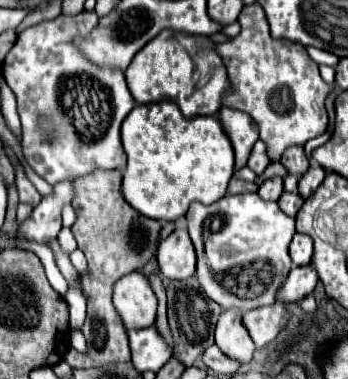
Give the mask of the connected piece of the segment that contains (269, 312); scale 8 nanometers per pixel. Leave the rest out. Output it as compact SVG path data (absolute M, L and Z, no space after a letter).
M281 302L241 314L243 326L247 328L257 348L263 348L271 340L275 340L277 334L285 328L287 318L289 318L289 312L283 308Z

